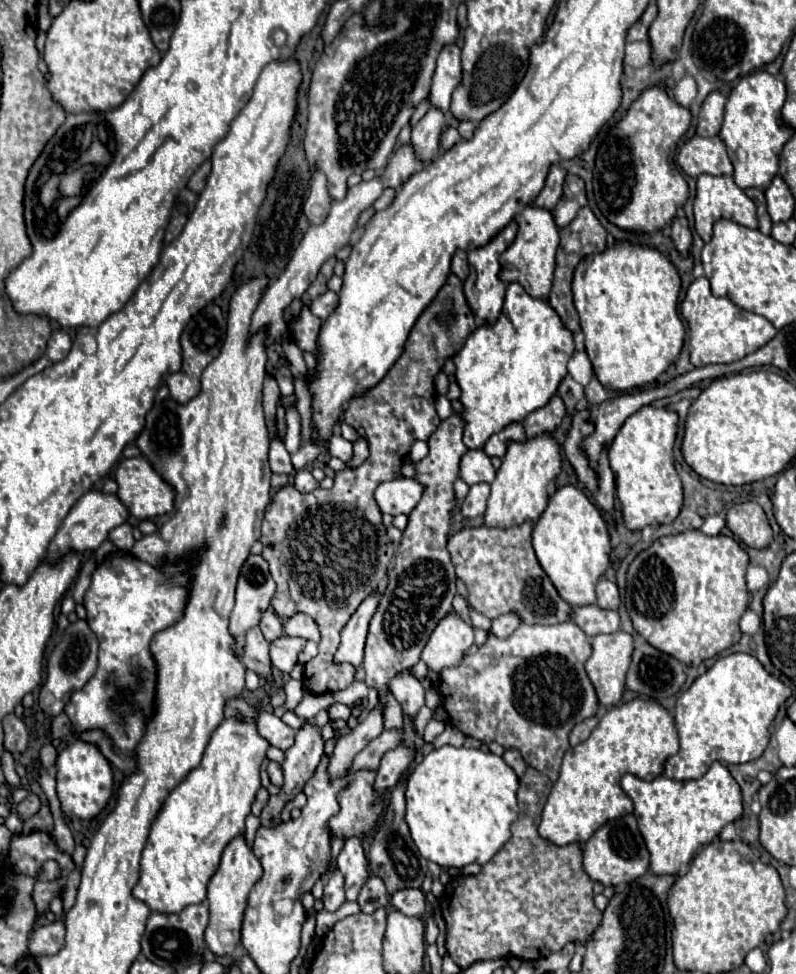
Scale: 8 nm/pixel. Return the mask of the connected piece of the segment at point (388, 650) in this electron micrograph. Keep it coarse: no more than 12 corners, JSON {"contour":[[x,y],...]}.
{"contour":[[446,418],[370,620],[366,684],[420,660],[458,594],[446,542],[468,450]]}

